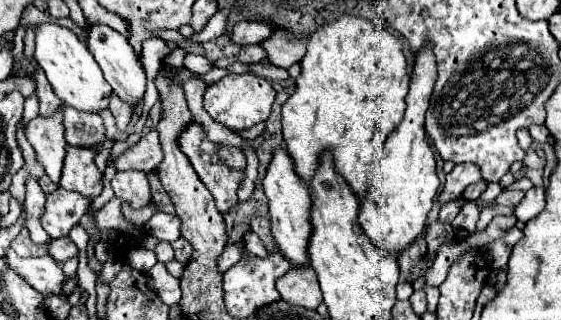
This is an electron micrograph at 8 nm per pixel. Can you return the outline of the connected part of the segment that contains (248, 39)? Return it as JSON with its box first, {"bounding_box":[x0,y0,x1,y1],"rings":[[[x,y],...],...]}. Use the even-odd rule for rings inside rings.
{"bounding_box":[230,21,274,45],"rings":[[[238,21],[234,25],[234,31],[230,33],[230,41],[236,45],[252,45],[252,43],[262,43],[272,33],[274,29],[270,25],[256,21]]]}

